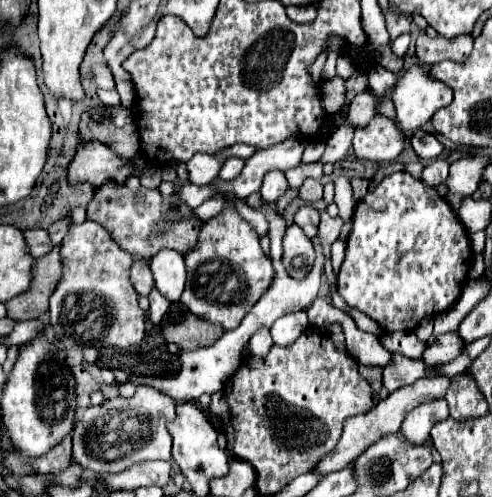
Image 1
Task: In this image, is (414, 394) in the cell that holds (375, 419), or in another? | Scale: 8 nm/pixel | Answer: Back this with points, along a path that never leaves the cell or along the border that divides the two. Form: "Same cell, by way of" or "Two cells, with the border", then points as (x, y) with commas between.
Same cell, by way of (394, 405)

